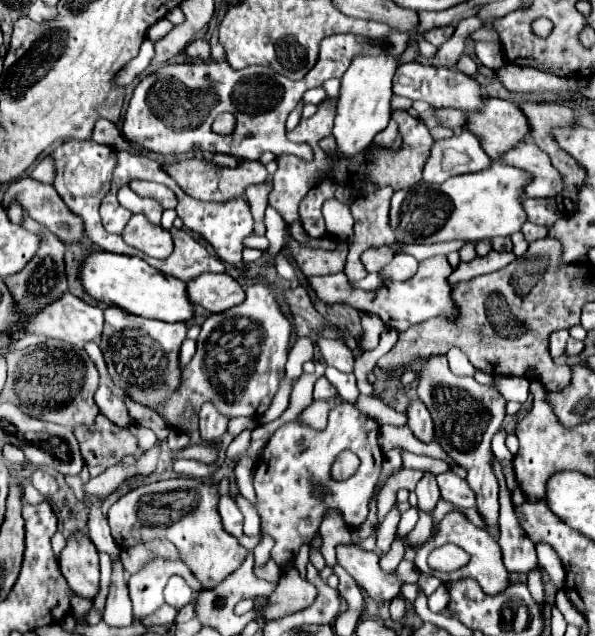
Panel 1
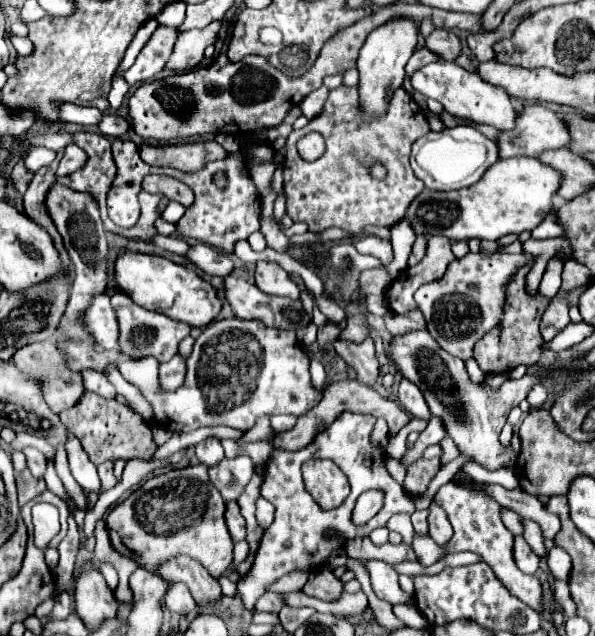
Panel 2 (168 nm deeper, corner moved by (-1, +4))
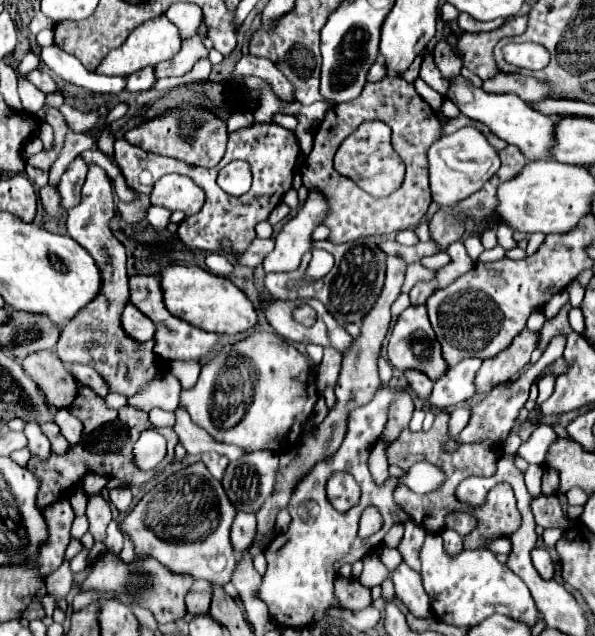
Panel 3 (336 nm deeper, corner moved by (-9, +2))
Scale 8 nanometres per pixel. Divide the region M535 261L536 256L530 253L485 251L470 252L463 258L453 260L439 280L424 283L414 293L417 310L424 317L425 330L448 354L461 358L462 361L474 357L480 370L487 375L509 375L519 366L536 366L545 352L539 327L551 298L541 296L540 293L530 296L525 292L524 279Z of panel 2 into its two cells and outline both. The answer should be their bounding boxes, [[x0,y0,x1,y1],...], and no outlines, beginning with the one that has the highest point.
[[414,251,536,361],[473,263,551,375]]

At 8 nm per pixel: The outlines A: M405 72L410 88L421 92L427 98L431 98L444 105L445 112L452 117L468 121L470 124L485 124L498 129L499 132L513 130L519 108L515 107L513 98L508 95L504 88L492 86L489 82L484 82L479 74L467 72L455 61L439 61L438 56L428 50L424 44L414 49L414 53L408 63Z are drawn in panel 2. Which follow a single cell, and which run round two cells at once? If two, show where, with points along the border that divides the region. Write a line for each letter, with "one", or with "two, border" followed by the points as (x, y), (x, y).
A: two, border (438, 61), (426, 63), (407, 78)

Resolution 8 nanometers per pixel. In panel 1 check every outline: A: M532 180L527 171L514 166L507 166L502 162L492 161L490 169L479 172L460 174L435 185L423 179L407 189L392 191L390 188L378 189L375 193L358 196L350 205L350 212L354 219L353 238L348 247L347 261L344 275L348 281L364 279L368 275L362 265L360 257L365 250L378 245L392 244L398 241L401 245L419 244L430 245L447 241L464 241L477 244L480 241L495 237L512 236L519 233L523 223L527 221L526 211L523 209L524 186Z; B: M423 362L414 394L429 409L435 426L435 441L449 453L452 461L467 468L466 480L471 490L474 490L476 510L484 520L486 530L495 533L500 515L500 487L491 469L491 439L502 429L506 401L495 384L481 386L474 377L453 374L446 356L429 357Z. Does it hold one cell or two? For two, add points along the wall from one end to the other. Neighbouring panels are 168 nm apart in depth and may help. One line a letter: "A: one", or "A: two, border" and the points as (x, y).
A: two, border (393, 192), (389, 197), (388, 226), (396, 240)
B: one

